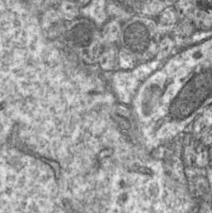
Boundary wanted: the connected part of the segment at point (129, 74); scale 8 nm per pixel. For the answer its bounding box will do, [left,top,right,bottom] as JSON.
[97,58,164,105]

